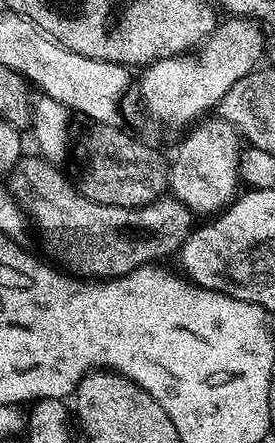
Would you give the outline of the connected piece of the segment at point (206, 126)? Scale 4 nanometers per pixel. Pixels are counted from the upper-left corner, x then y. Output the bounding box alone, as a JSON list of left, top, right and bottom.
[168,115,240,215]

